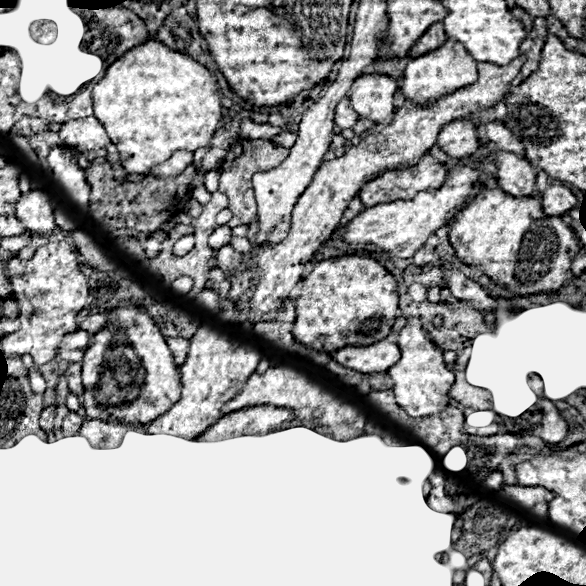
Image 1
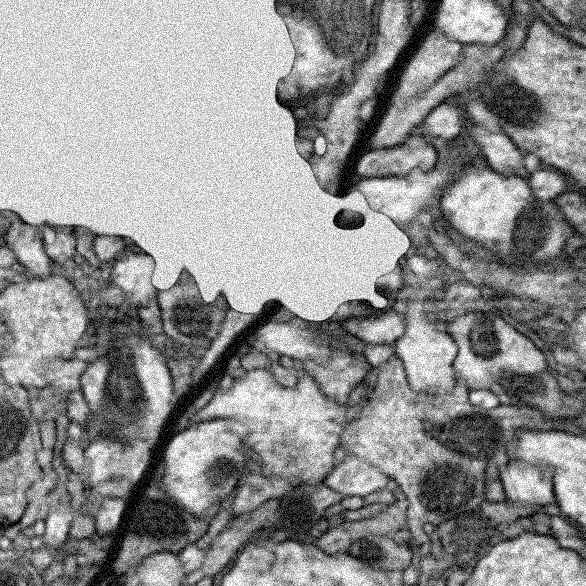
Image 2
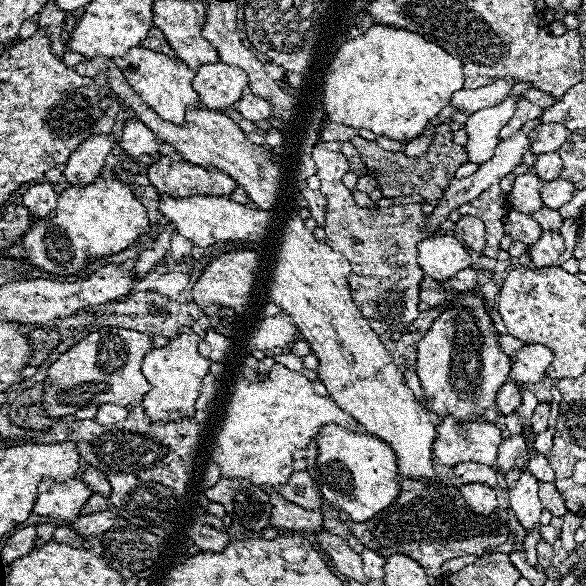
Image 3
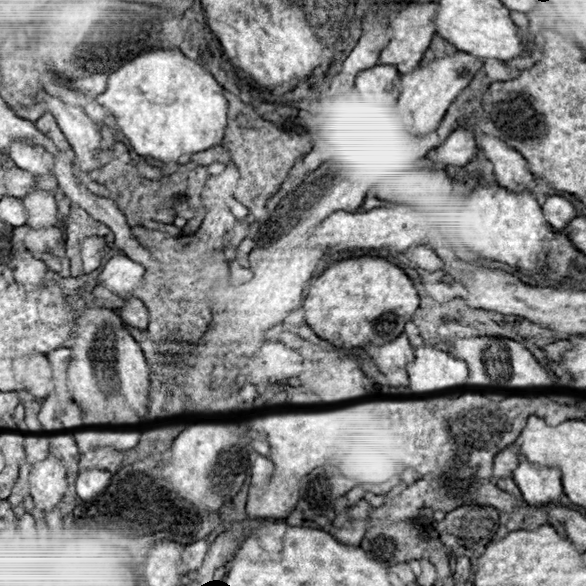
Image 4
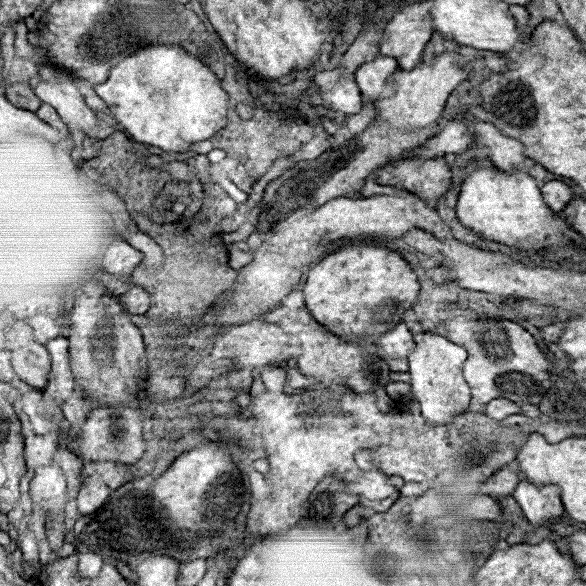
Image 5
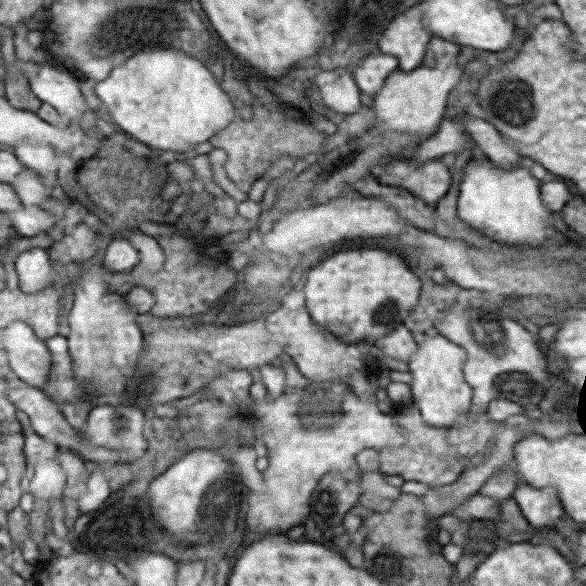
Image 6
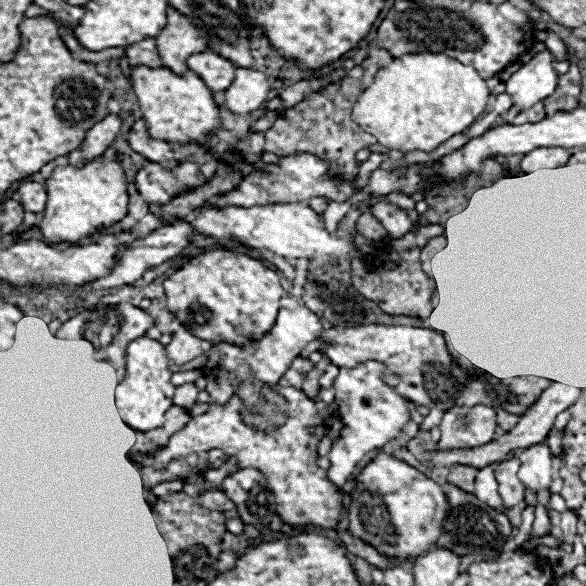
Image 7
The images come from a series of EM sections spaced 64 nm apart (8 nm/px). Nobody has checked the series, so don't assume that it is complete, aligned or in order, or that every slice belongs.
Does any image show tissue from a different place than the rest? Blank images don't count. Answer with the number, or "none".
none

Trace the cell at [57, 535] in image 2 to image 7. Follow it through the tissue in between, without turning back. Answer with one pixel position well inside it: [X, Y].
[535, 463]

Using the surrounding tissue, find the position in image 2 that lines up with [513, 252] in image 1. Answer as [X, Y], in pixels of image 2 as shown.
[506, 231]

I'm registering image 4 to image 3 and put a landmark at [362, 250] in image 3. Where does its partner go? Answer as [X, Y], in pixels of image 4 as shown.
[195, 277]

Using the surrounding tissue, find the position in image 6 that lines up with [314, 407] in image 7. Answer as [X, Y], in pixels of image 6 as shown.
[271, 407]

